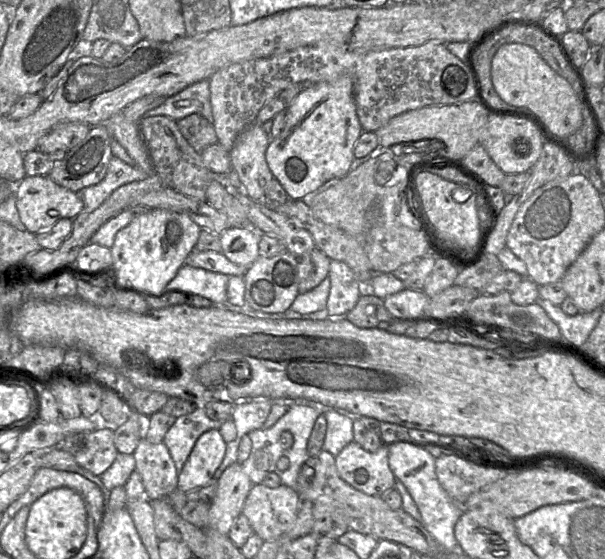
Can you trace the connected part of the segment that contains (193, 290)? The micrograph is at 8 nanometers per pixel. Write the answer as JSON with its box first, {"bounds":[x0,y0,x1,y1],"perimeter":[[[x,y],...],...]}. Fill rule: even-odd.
{"bounds":[166,263,229,305],"perimeter":[[[185,263],[168,283],[166,291],[196,294],[211,300],[214,305],[225,305],[229,277]]]}

